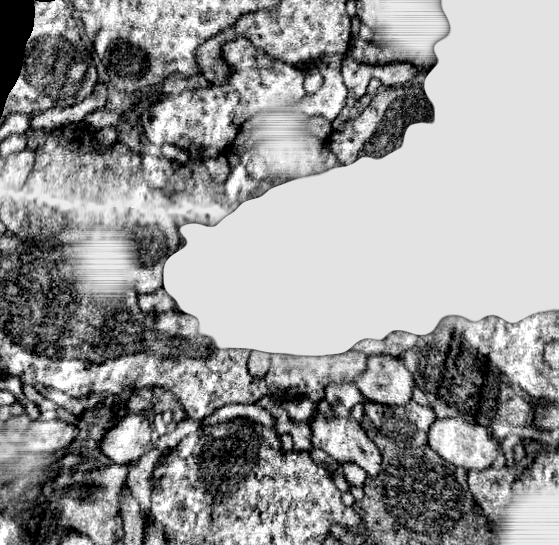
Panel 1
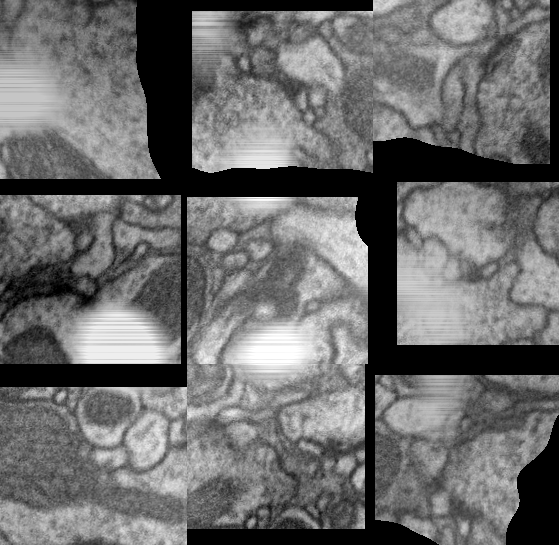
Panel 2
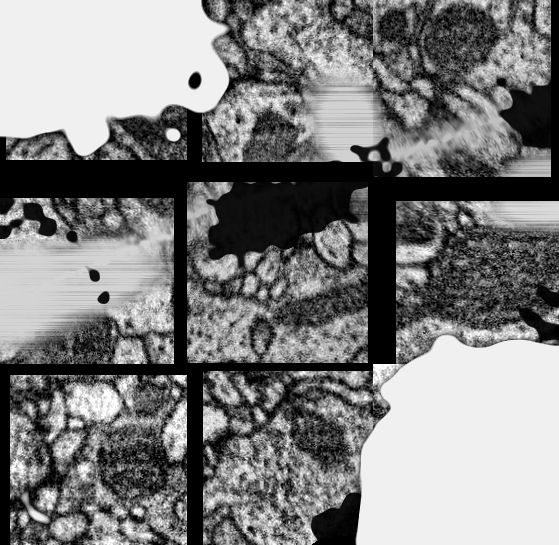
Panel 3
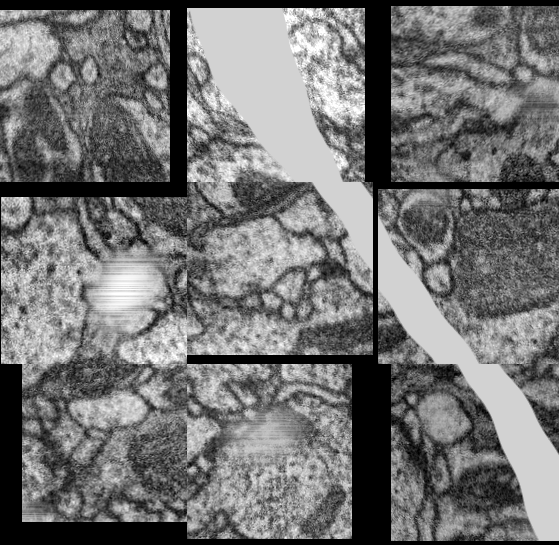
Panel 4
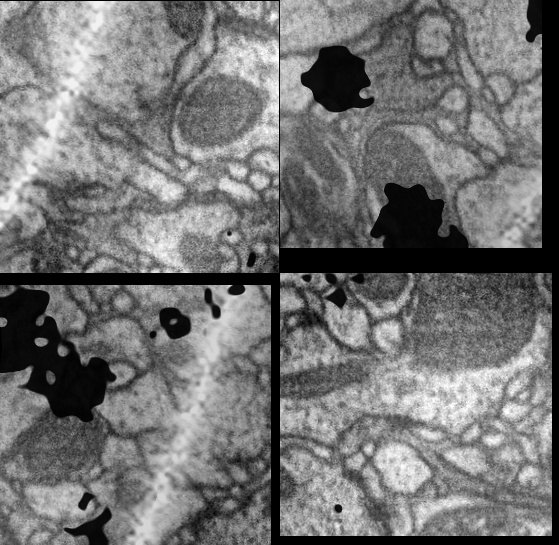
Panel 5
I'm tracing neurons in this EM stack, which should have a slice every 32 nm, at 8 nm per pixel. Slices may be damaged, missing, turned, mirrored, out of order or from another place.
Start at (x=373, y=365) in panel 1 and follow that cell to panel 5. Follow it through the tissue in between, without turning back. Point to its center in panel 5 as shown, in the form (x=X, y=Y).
(x=117, y=452)

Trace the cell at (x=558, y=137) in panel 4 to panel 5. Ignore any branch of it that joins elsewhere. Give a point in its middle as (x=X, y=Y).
(x=185, y=242)

